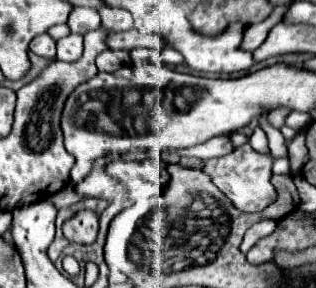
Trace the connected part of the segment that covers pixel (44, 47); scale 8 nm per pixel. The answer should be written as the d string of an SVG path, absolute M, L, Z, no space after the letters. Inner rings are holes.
M41 33L31 39L29 51L37 53L41 57L47 57L47 59L55 59L55 41L47 33Z

